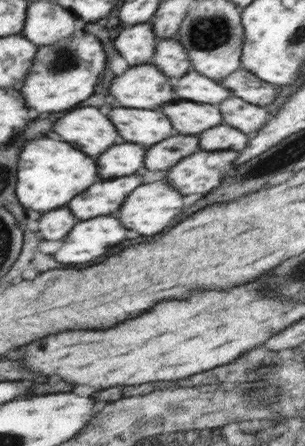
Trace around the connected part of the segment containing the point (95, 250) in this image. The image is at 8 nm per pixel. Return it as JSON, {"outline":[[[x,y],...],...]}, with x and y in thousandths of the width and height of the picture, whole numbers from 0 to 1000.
{"outline":[[[351,482],[259,496],[246,522],[233,522],[233,540],[207,540],[180,581],[200,590],[305,590],[410,536],[416,513],[377,487]]]}

